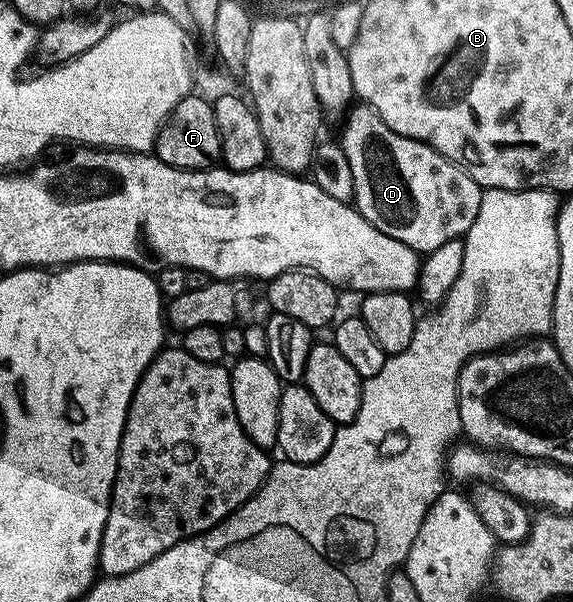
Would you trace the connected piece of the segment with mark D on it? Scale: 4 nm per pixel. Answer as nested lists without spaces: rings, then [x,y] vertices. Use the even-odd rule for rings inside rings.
[[[352,105],[343,120],[341,145],[349,160],[349,168],[353,168],[353,205],[361,216],[365,216],[365,220],[369,220],[369,224],[385,232],[385,236],[393,236],[393,240],[409,244],[409,248],[423,256],[441,248],[441,244],[449,244],[449,240],[466,236],[473,220],[477,220],[484,187],[475,183],[464,167],[456,166],[444,154],[438,154],[433,147],[416,138],[406,138],[393,132],[393,128],[389,128],[389,124],[385,124],[385,120],[381,120],[379,113],[369,105]]]

